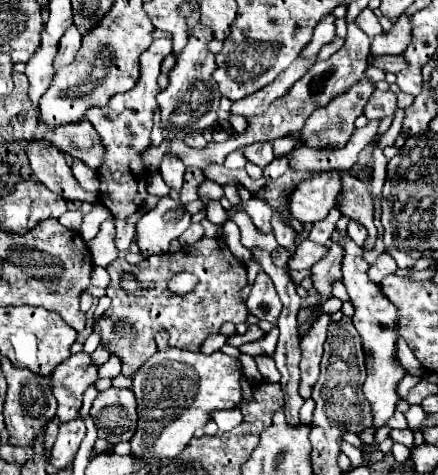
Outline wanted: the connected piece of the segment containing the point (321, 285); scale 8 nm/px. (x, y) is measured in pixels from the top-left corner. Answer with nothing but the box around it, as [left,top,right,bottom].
[310,243,344,305]

